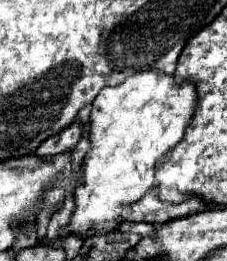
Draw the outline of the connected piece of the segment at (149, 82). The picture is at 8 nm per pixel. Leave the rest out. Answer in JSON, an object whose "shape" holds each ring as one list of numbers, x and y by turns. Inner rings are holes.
{"shape":[[139,72,121,82,119,86,109,86,99,92,93,100,91,110,91,148,85,156,85,176,79,188,75,190,75,210,69,222,69,228,63,234,71,232,77,236,87,234,107,234,115,226,121,224,121,208,125,204,133,204,153,186,155,182,155,164,179,144,183,138,187,124,191,124,191,116,197,108,197,88,193,82,177,82,173,74,163,72]]}

